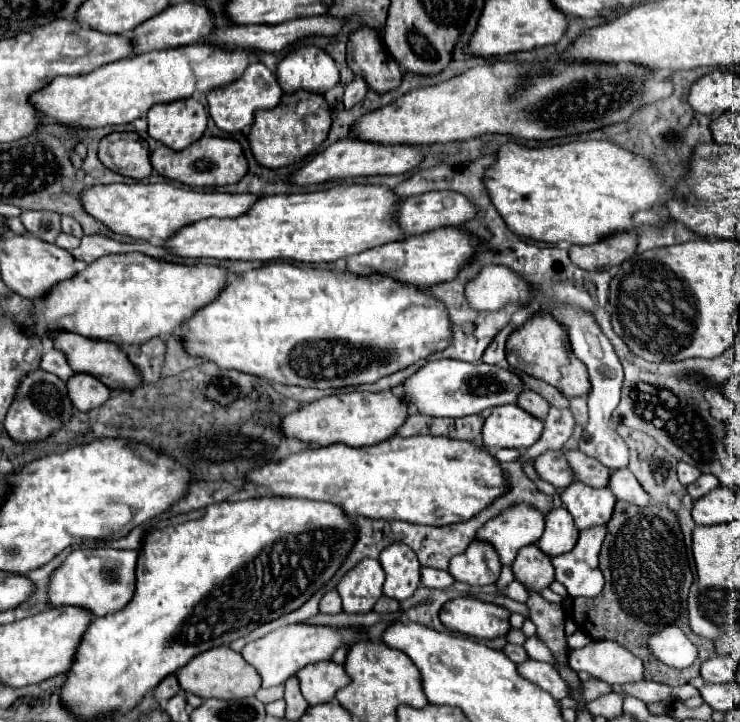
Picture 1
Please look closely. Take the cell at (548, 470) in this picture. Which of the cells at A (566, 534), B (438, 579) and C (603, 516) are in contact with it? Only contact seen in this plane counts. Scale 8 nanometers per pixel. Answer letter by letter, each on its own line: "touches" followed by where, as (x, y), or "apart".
A: apart
B: apart
C: touches (567, 486)

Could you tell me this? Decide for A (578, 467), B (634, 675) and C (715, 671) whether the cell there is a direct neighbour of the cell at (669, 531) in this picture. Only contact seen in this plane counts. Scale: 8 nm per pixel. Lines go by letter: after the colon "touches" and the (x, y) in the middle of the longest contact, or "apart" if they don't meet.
A: apart
B: touches (627, 649)
C: touches (704, 661)

